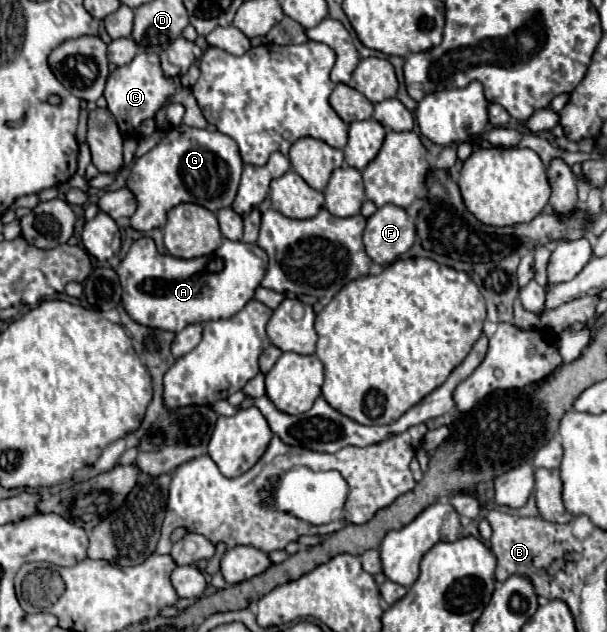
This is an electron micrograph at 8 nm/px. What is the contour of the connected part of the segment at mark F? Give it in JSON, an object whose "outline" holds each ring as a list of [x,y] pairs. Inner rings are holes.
{"outline":[[[387,204],[383,208],[377,208],[377,212],[367,218],[367,226],[363,232],[363,244],[373,262],[381,266],[391,264],[393,260],[397,260],[397,256],[405,254],[413,246],[413,242],[415,242],[415,220],[403,208]]]}

